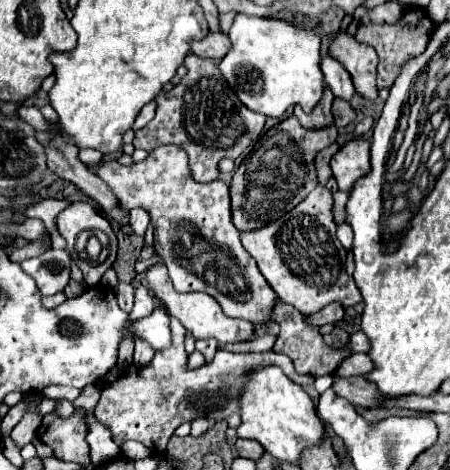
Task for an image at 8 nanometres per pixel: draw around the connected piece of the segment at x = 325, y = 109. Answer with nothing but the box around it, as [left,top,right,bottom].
[294,88,334,130]

